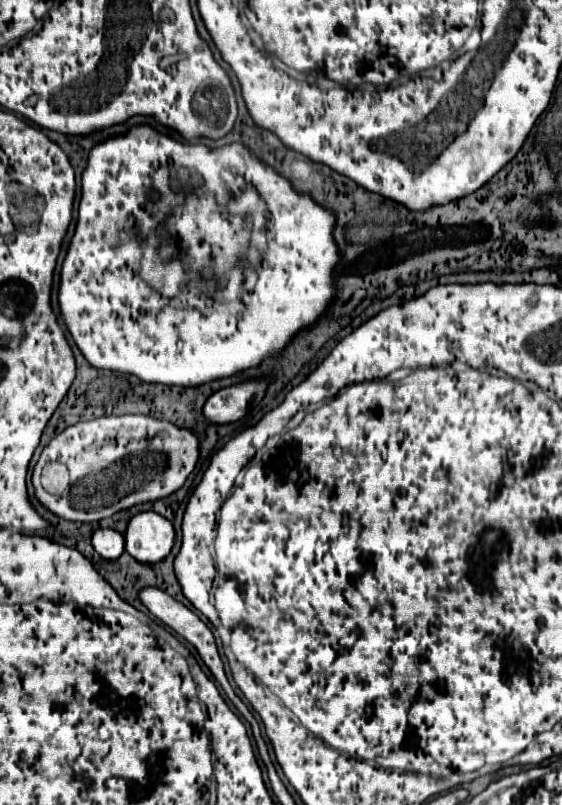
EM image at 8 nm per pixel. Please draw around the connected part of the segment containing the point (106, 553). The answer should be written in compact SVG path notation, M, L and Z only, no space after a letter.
M109 528L95 530L95 534L91 538L91 544L105 560L117 560L125 550L123 536L115 530L109 530Z

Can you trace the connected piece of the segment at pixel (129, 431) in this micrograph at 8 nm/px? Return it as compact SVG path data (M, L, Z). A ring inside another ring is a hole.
M105 416L65 428L41 452L33 472L37 500L65 520L97 522L137 504L155 502L175 494L195 470L199 436L153 416ZM59 460L71 472L69 488L55 496L43 490L39 476L47 462Z

